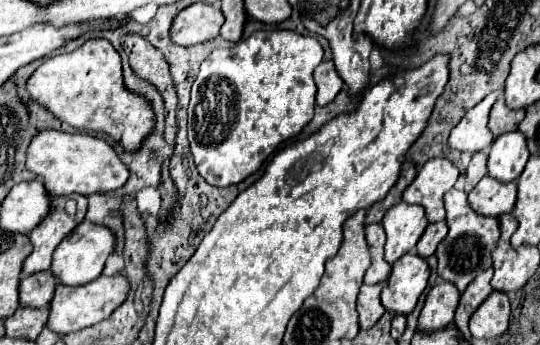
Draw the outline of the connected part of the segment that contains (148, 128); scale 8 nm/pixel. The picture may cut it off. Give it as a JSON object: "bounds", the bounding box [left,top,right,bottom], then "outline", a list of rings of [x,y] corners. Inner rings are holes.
{"bounds":[28,38,154,150],"outline":[[[104,38],[88,40],[84,46],[70,54],[48,58],[30,76],[28,92],[38,104],[50,108],[54,116],[62,122],[78,130],[110,134],[126,150],[140,148],[144,136],[148,136],[154,128],[150,102],[124,88],[120,56],[114,46]]]}

